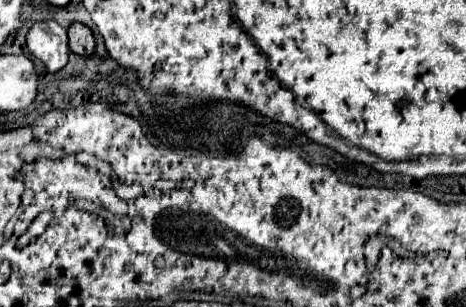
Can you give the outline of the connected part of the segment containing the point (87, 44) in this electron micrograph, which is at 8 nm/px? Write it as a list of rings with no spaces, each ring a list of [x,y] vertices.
[[[72,23],[70,29],[68,29],[68,45],[70,45],[72,53],[90,57],[94,53],[92,31],[82,23]]]

